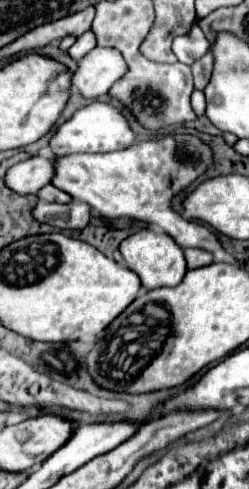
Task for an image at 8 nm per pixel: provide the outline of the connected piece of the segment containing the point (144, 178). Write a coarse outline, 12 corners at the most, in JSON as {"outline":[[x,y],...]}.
{"outline":[[195,135],[55,159],[51,183],[103,217],[157,225],[215,253],[215,233],[171,209],[211,167]]}

